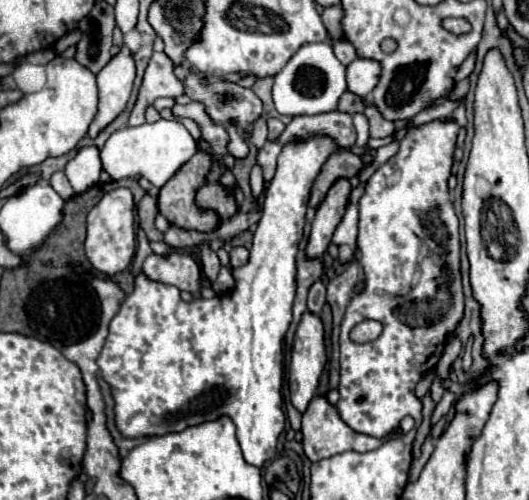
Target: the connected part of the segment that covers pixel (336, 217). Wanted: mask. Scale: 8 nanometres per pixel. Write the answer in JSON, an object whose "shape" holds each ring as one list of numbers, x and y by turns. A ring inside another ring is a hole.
{"shape":[[348,179,336,181,334,187,328,191,328,195,322,201,322,205,318,207,314,223,312,223,312,233,310,233,310,241,308,241,308,249,306,249,308,257,322,257,326,253,332,233,346,211,348,195,350,195]]}

